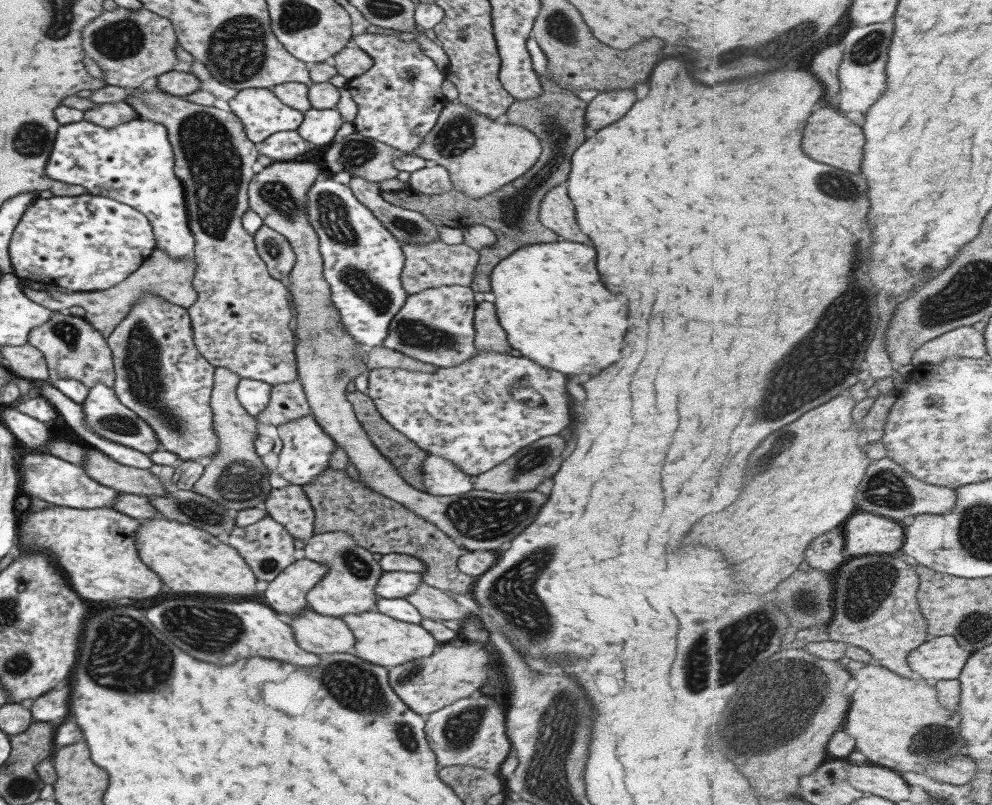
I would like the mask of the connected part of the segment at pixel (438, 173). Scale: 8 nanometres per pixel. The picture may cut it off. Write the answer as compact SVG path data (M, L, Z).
M438 164L411 173L408 188L423 194L453 193L449 172Z

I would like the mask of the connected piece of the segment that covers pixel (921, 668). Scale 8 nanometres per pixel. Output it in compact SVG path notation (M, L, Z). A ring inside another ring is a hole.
M954 636L932 637L909 656L911 666L924 679L959 679L973 653L966 650L958 640Z

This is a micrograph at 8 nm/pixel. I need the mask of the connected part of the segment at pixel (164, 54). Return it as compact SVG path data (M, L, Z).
M119 6L116 10L103 9L100 16L91 20L82 29L82 46L85 53L101 67L106 84L126 90L136 89L144 85L148 79L174 71L174 66L179 60L176 52L177 43L175 28L170 20L146 8L138 11Z

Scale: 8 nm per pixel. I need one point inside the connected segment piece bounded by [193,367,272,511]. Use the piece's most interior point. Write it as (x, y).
(236, 478)

